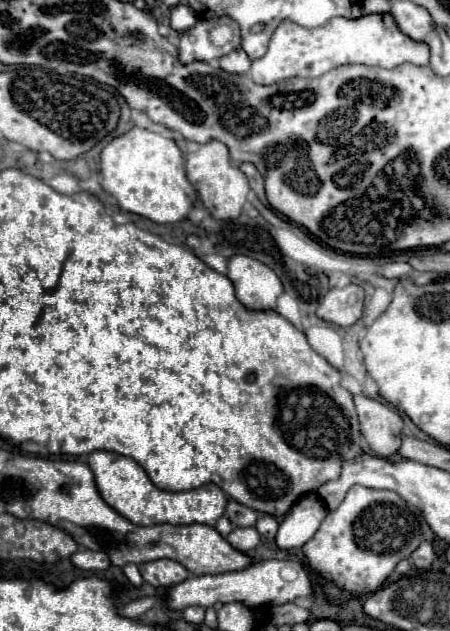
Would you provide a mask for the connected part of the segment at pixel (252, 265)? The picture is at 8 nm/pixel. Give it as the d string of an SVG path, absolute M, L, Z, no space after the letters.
M243 254L227 260L225 276L233 282L237 298L251 310L275 308L275 300L283 292L281 280L269 266Z

